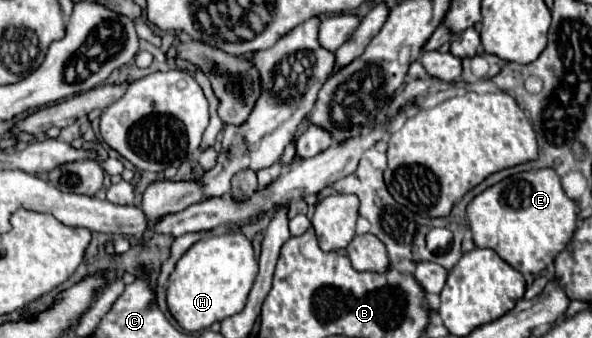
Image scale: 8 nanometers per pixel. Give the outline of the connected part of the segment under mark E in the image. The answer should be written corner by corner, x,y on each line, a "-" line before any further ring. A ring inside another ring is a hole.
536,169
512,175
476,195
466,215
474,245
494,249
520,273
542,273
566,249
576,229
576,203
564,193
554,169

